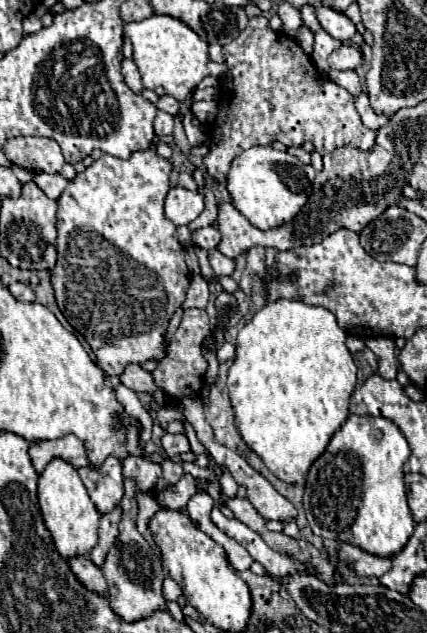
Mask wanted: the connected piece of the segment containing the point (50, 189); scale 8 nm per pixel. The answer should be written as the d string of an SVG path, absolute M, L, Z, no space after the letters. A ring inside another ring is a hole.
M36 173L34 175L34 183L50 197L50 199L58 199L62 195L62 191L66 189L68 181L56 173L56 175L50 175L50 173Z

